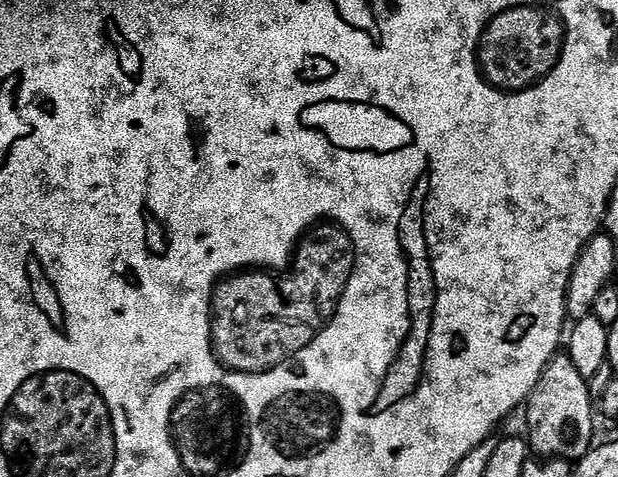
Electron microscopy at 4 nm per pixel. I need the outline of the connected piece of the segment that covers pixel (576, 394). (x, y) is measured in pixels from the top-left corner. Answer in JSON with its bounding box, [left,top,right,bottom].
[524,353,596,461]

